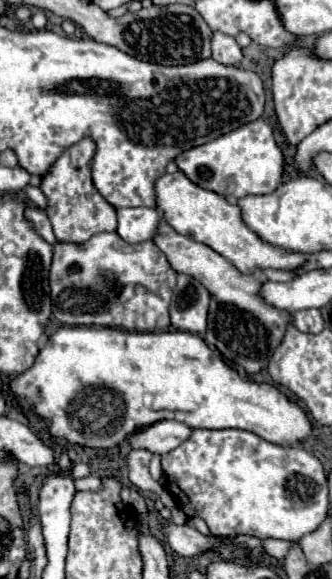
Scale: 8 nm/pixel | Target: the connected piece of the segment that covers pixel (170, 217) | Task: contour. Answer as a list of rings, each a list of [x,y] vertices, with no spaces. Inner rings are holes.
[[[182,171],[164,173],[154,183],[156,189],[156,209],[162,211],[162,217],[168,225],[172,225],[180,235],[192,237],[198,243],[212,247],[216,253],[232,261],[242,273],[254,273],[256,269],[296,269],[306,263],[306,255],[290,253],[284,249],[276,249],[264,243],[254,231],[250,231],[240,215],[238,205],[230,205],[222,195],[202,189],[194,185]]]

